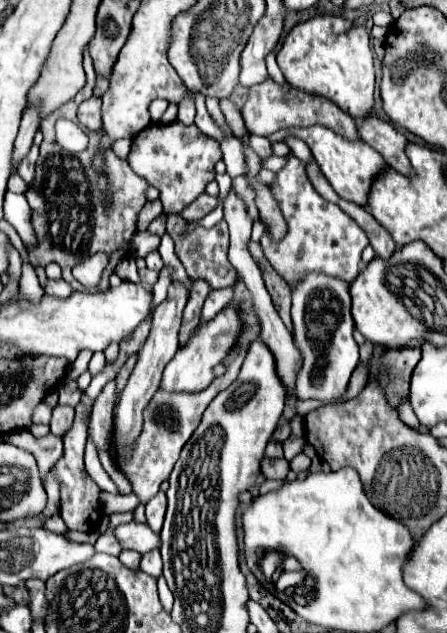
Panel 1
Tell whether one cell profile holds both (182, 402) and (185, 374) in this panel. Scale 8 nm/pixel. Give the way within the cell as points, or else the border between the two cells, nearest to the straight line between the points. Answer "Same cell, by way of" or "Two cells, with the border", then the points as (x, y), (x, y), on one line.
Two cells, with the border (160, 388), (168, 392), (194, 393), (209, 387), (214, 378)

